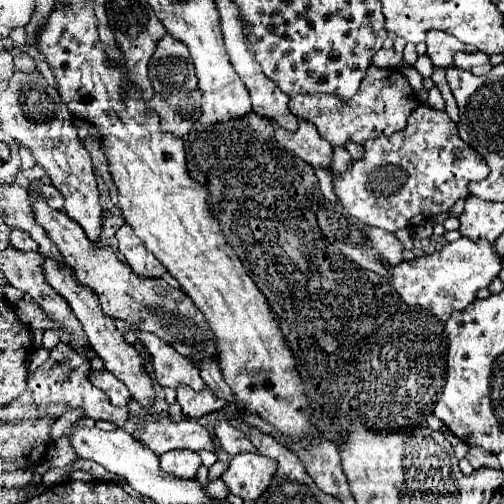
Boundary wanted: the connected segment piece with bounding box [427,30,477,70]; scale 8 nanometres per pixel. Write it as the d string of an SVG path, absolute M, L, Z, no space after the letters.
M439 30L427 32L427 56L431 58L433 66L437 68L455 68L453 56L455 52L475 52L477 48L469 48L467 44L459 42L455 36L449 36Z

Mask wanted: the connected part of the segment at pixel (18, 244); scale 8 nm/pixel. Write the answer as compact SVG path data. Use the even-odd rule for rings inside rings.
M13 230L11 232L11 246L13 248L19 248L21 252L31 252L31 250L37 250L37 244L27 236L27 232L23 230Z

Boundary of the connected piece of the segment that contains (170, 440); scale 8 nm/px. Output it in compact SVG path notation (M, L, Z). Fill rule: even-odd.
M197 420L183 422L143 422L135 428L135 438L151 448L155 454L169 450L211 450L215 452L213 438L205 426Z

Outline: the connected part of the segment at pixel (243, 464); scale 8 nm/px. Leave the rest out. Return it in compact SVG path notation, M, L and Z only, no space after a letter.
M237 454L227 472L221 476L231 494L243 500L257 500L271 484L277 472L277 462L261 454Z

